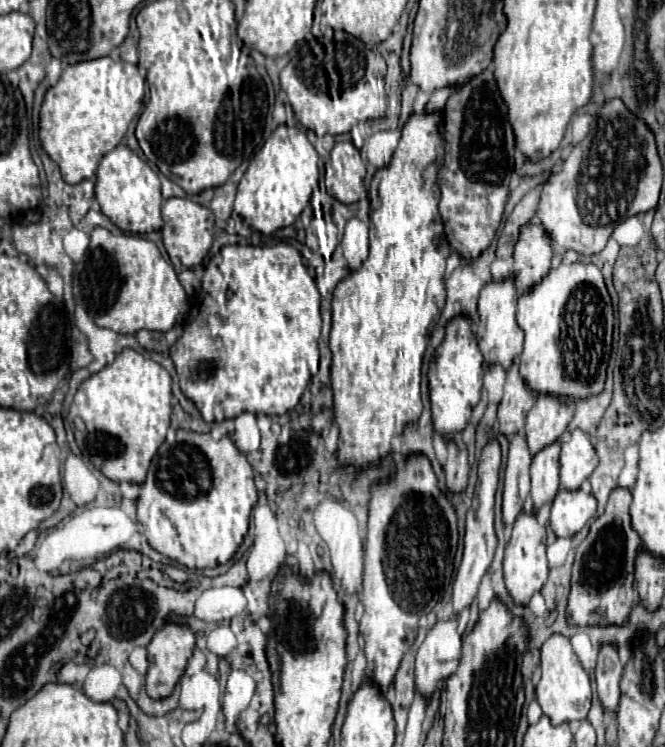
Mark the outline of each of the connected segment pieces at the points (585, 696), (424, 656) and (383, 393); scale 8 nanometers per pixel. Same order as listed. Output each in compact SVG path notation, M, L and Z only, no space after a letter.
M562 634L550 636L542 646L542 662L540 662L542 678L536 686L536 698L542 706L542 712L550 716L554 724L570 722L570 720L584 720L590 710L592 700L592 688L590 688L590 676L582 668L576 652L570 646L570 640Z
M458 616L438 620L416 654L416 688L424 694L432 694L440 680L454 674L460 662L462 634L458 632Z
M414 112L408 122L404 124L400 132L398 146L392 154L392 160L388 166L376 170L372 178L372 184L368 189L370 198L370 221L369 221L369 241L370 256L362 262L362 266L354 272L350 272L342 282L338 282L336 290L333 292L331 302L332 328L330 331L330 350L332 350L332 390L334 390L334 416L340 426L340 440L338 440L338 460L342 464L354 464L354 466L366 466L380 462L388 452L390 452L390 440L394 436L400 436L404 426L408 422L418 420L422 412L422 400L420 400L420 366L422 366L422 356L426 352L426 344L430 338L430 330L436 326L440 310L444 306L446 290L444 290L444 270L446 270L446 258L450 256L450 242L444 232L444 224L438 212L438 198L440 190L436 184L436 174L440 172L444 162L444 136L442 136L442 112Z

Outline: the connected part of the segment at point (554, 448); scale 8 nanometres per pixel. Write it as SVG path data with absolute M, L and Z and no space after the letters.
M560 440L552 442L550 446L542 448L532 458L532 506L538 510L544 502L554 500L558 492L558 454L560 454Z

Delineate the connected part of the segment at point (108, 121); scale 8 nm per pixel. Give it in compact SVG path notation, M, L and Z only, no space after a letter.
M104 56L66 66L56 86L50 86L46 90L40 108L40 144L46 150L46 154L58 164L62 178L68 184L78 184L80 180L92 178L98 170L102 156L120 144L130 122L142 106L144 88L146 80L140 76L137 63L116 62L110 56Z

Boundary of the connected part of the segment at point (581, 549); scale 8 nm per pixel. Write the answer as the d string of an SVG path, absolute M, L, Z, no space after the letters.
M616 488L604 514L592 522L586 540L576 550L572 592L568 598L568 622L570 624L626 624L626 616L636 602L634 596L634 560L642 546L640 536L632 530L630 508L632 494L626 488Z

